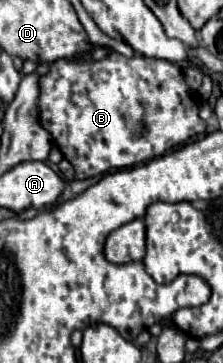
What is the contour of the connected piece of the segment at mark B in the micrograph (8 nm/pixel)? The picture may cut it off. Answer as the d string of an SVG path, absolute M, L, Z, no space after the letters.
M113 51L101 61L59 59L51 63L49 69L51 71L41 77L39 121L43 129L53 135L53 141L63 157L75 167L77 179L107 173L109 167L125 169L161 157L205 133L205 121L199 117L197 95L187 87L181 67L175 63L147 59L143 55L125 57Z

